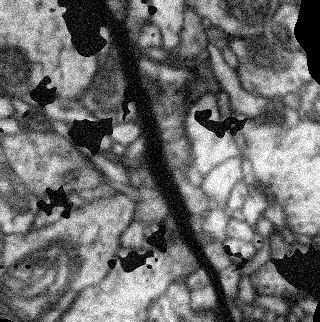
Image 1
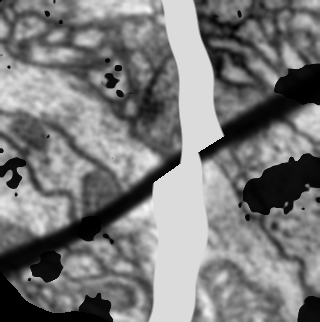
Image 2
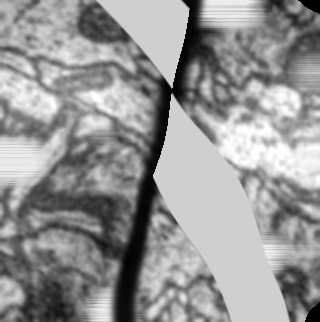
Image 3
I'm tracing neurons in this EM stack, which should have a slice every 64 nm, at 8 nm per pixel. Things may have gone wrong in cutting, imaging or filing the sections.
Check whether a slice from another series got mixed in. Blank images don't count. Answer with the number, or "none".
none

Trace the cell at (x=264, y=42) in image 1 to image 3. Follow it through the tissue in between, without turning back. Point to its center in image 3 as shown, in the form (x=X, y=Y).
(x=8, y=290)

